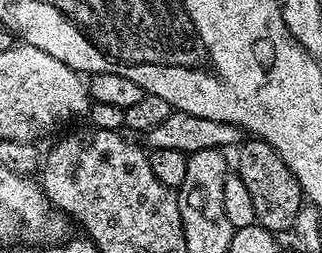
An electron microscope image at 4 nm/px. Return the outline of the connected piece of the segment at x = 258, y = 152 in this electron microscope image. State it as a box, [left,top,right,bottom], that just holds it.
[235,137,303,236]

